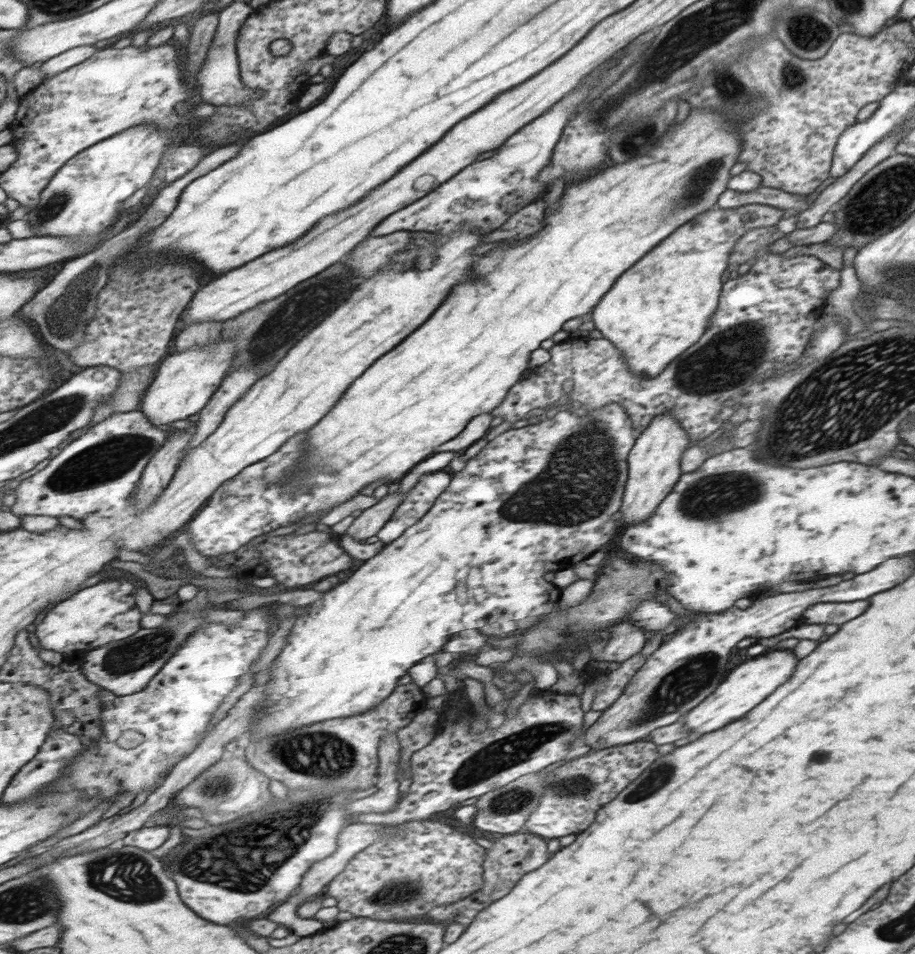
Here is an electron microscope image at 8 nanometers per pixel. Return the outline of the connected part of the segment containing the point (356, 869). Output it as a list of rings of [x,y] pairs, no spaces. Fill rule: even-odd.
[[[399,826],[392,830],[395,835],[375,841],[353,855],[353,860],[345,868],[343,874],[339,874],[329,884],[328,896],[338,900],[339,910],[350,912],[354,917],[365,917],[377,920],[384,917],[386,920],[400,920],[412,916],[423,916],[439,904],[454,903],[471,894],[480,891],[483,882],[483,862],[485,850],[475,844],[468,835],[459,832],[443,832],[443,830],[427,830],[427,832],[415,832],[411,828]]]

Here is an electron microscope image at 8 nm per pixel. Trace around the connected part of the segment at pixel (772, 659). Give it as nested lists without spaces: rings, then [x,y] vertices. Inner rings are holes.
[[[779,650],[779,652],[757,656],[755,660],[749,660],[737,666],[735,670],[729,672],[729,676],[725,678],[725,684],[721,684],[721,688],[716,687],[717,692],[713,691],[711,695],[707,695],[699,704],[687,711],[687,716],[682,722],[683,728],[687,728],[691,734],[697,732],[697,736],[701,736],[701,734],[707,734],[711,730],[725,726],[727,722],[743,718],[745,712],[757,706],[765,696],[769,696],[779,684],[783,684],[789,678],[795,662],[797,660],[793,658],[791,652]]]

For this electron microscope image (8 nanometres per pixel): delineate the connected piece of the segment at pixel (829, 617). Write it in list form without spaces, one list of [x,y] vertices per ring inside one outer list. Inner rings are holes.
[[[867,600],[855,602],[819,602],[805,612],[803,624],[843,624],[855,616],[859,616],[867,608]]]

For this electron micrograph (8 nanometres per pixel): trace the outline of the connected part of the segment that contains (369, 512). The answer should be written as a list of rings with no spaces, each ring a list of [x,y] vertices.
[[[389,494],[381,500],[381,504],[375,504],[371,508],[367,508],[365,512],[361,512],[355,520],[353,526],[349,528],[349,536],[353,536],[353,540],[362,542],[369,536],[375,536],[375,532],[389,520],[391,512],[395,510],[395,506],[401,502],[405,494]]]

